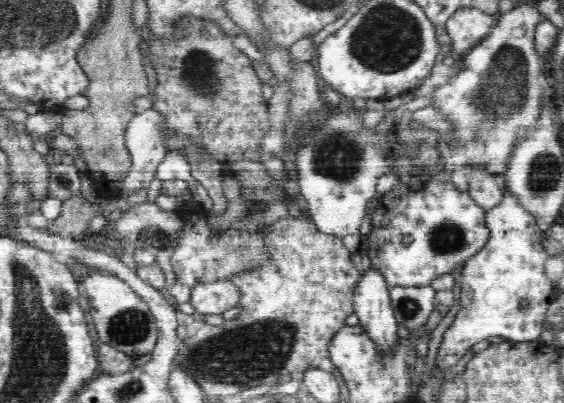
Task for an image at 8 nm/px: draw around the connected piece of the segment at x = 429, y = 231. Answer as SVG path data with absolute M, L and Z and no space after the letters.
M410 175L399 180L399 185L388 194L384 194L382 202L376 204L374 214L374 230L368 240L370 244L370 260L376 272L386 280L389 287L424 287L440 277L450 273L456 264L468 262L486 246L490 231L485 225L486 209L468 192L460 192L452 184L438 184L434 178L420 180L417 175Z

